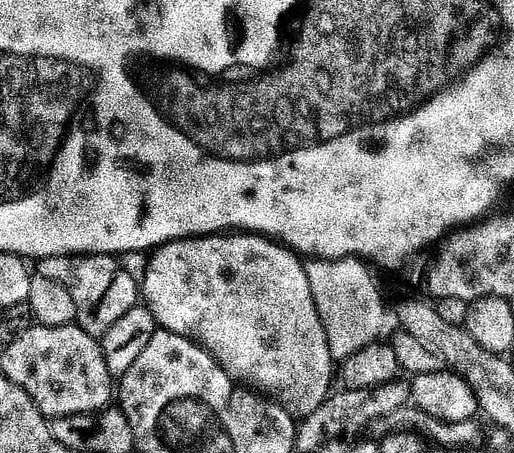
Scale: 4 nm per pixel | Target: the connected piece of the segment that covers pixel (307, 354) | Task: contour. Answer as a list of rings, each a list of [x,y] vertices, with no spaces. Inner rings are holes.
[[[217,234],[190,240],[176,240],[173,244],[164,244],[151,253],[144,270],[142,296],[146,301],[146,307],[152,311],[157,325],[163,331],[182,334],[182,338],[193,340],[195,344],[207,350],[218,362],[218,366],[222,366],[222,370],[226,370],[229,378],[235,380],[237,384],[260,394],[271,394],[276,403],[285,408],[293,418],[303,418],[314,414],[314,410],[318,410],[318,406],[322,406],[333,391],[332,367],[334,367],[328,335],[316,309],[312,287],[308,282],[309,269],[304,268],[303,263],[305,264],[305,261],[291,248],[286,248],[283,244],[259,234]]]

